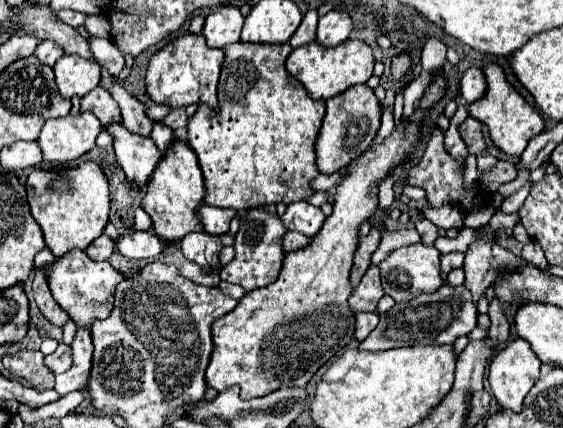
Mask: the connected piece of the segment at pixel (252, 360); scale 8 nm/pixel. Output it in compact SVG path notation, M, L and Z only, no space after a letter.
M437 75L429 89L423 93L423 99L417 103L415 113L409 117L407 125L399 125L389 139L385 139L381 145L373 145L367 149L357 163L351 163L347 177L339 183L335 203L333 203L333 213L327 217L323 231L313 237L313 243L305 249L287 253L287 259L283 261L283 269L277 277L275 283L253 289L245 293L245 297L239 301L235 311L231 315L225 315L223 319L217 319L213 323L213 339L215 339L215 351L211 355L211 363L207 367L207 385L223 391L227 387L239 385L241 387L241 397L251 399L251 397L263 397L273 393L275 389L281 387L295 387L295 385L307 385L309 379L331 359L337 355L339 349L343 349L351 339L353 339L353 329L355 329L355 315L351 313L349 307L349 297L353 293L351 281L349 281L349 271L353 267L353 253L357 249L357 237L359 237L359 225L369 219L375 213L377 207L377 185L379 181L389 173L391 167L403 163L409 153L417 145L419 137L419 121L425 115L425 111L441 97L445 89L445 79Z

